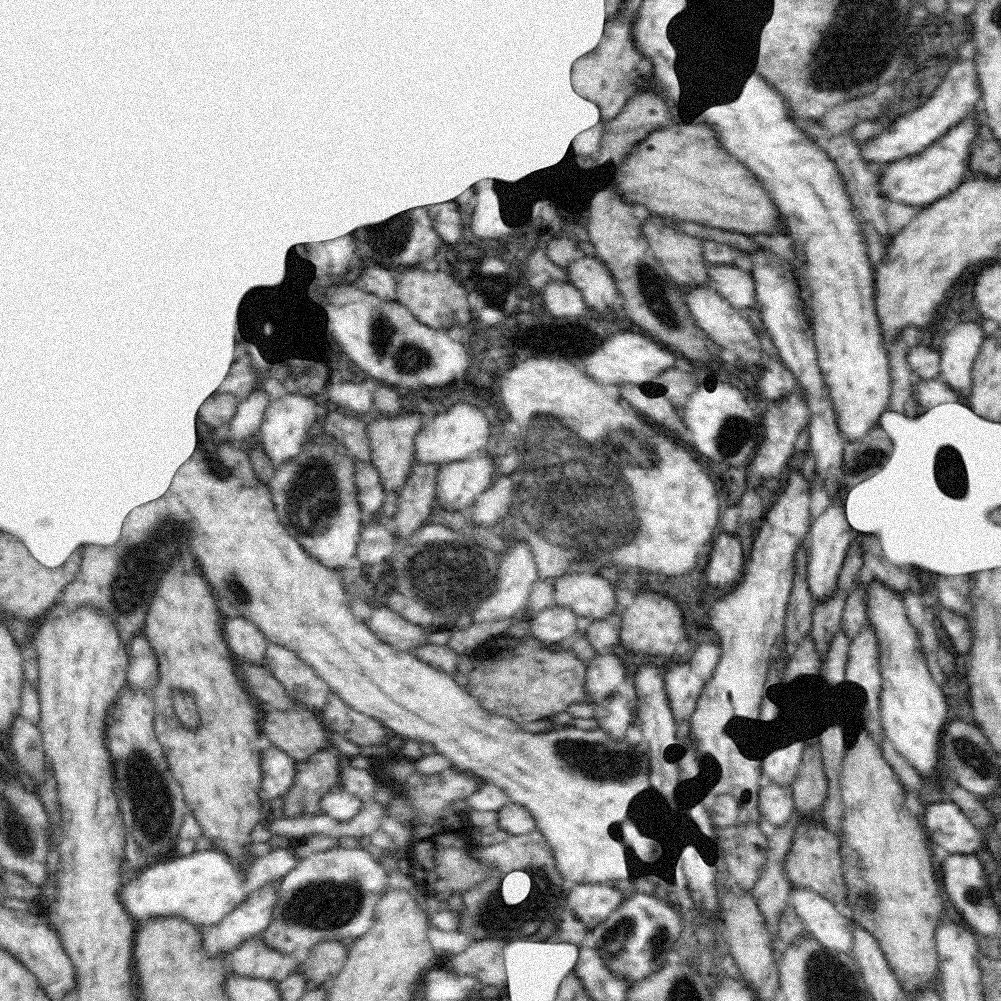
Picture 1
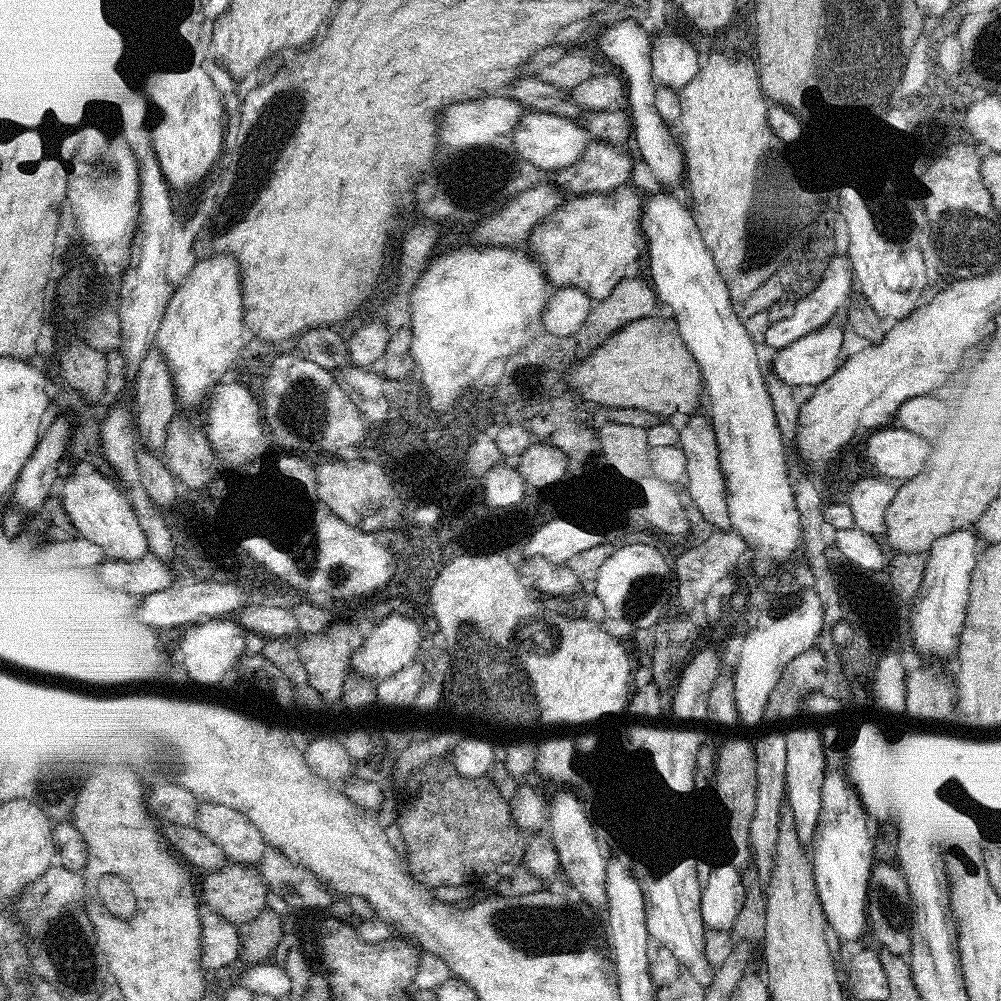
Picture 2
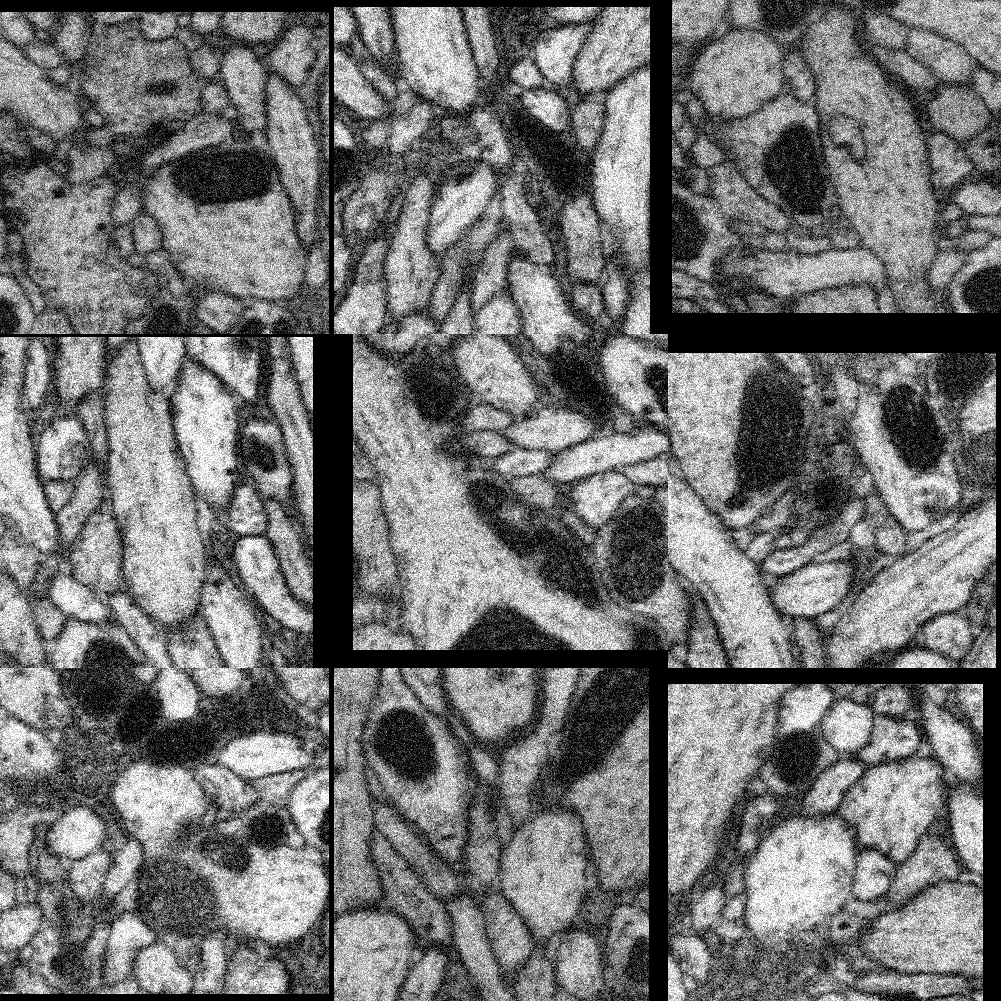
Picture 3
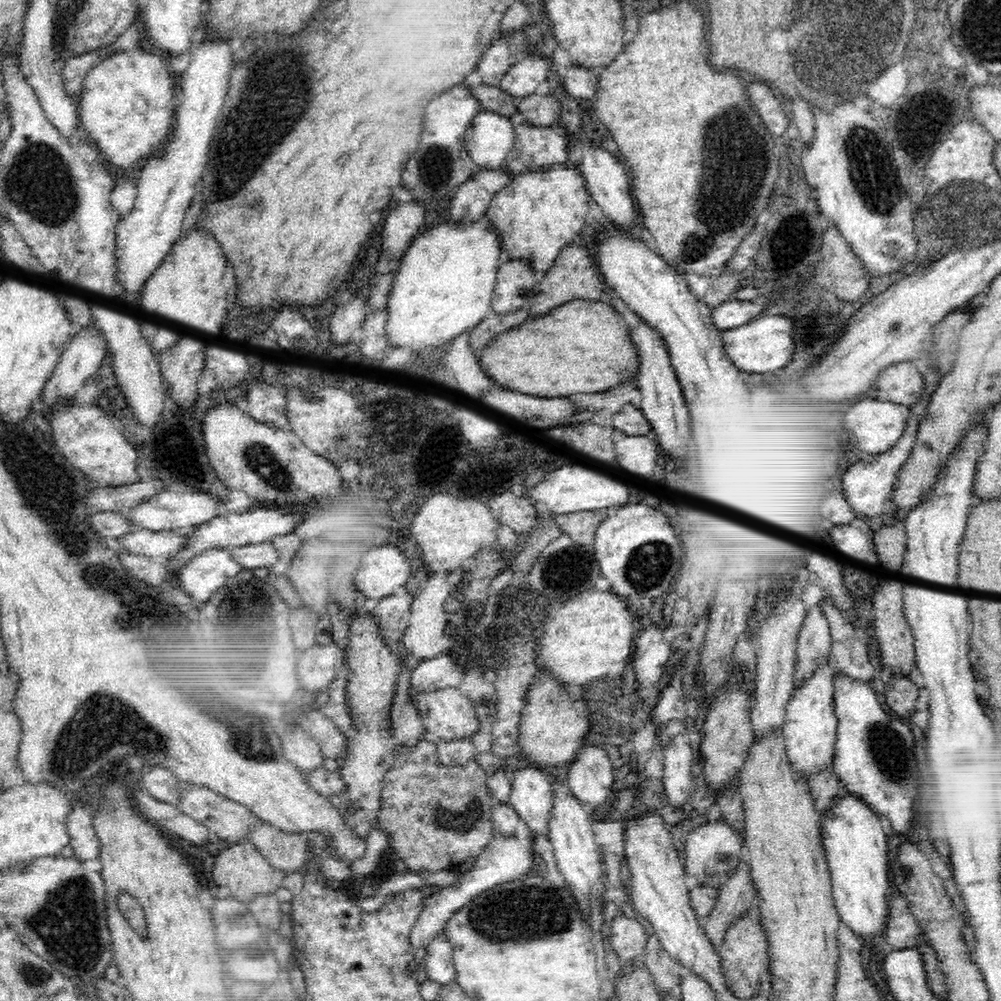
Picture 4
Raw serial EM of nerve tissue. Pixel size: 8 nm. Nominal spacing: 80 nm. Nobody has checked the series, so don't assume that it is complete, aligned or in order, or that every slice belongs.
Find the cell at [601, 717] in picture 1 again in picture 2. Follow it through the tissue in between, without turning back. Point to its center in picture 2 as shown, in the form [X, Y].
[543, 859]

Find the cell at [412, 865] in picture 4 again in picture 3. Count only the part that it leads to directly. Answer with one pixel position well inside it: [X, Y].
[139, 85]

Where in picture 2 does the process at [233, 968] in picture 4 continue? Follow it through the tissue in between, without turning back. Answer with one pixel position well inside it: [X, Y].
[262, 979]

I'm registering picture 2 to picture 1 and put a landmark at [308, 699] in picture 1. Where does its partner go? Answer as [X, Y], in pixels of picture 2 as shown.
[247, 865]

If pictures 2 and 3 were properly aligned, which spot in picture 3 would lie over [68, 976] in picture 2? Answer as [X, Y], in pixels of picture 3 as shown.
[799, 208]

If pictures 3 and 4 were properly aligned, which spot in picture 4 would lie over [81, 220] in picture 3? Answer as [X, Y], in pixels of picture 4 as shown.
[371, 958]

